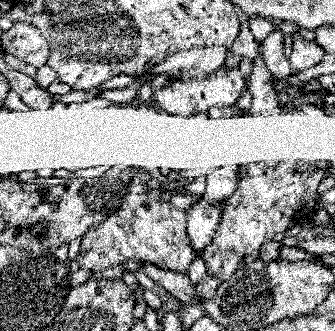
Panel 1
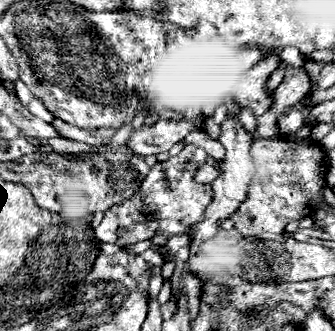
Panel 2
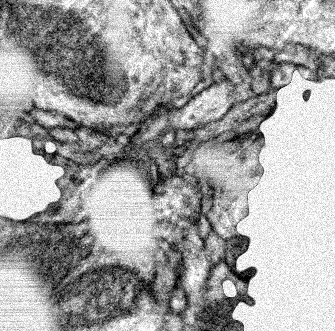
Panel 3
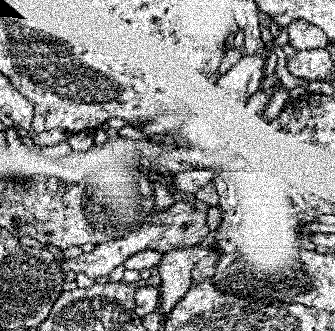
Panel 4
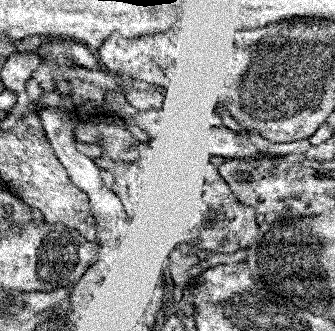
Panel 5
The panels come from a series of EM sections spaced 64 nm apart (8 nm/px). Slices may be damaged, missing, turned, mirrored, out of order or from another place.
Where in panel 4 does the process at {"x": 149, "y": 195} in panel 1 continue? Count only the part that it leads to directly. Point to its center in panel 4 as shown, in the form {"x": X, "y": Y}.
{"x": 173, "y": 230}

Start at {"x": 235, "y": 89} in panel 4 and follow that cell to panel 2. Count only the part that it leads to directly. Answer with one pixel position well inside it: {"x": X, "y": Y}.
{"x": 146, "y": 141}

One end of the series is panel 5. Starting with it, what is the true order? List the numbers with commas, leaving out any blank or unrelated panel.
5, 2, 1, 3, 4

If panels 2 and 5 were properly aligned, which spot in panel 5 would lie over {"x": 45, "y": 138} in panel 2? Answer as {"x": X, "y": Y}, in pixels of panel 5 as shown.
{"x": 317, "y": 158}

